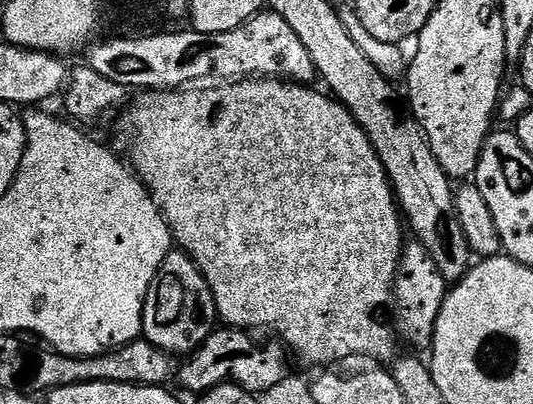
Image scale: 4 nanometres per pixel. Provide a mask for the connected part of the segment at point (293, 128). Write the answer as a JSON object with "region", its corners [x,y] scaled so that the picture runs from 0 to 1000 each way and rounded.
{"region":[[[484,191],[450,205],[392,210],[383,220],[265,230],[257,248],[250,245],[240,257],[242,277],[229,290],[227,304],[242,332],[240,401],[302,520],[317,574],[325,579],[326,604],[351,624],[381,676],[407,757],[409,792],[430,814],[507,809],[527,827],[525,847],[544,871],[557,869],[568,896],[602,908],[595,913],[610,913],[660,879],[707,889],[713,879],[737,884],[747,876],[749,839],[734,797],[732,752],[739,748],[739,700],[750,666],[754,614],[764,599],[764,572],[756,559],[756,532],[747,515],[737,463],[722,436],[707,371],[696,359],[689,329],[681,329],[647,262],[615,233],[600,235],[587,220],[585,213],[548,200]]]}

